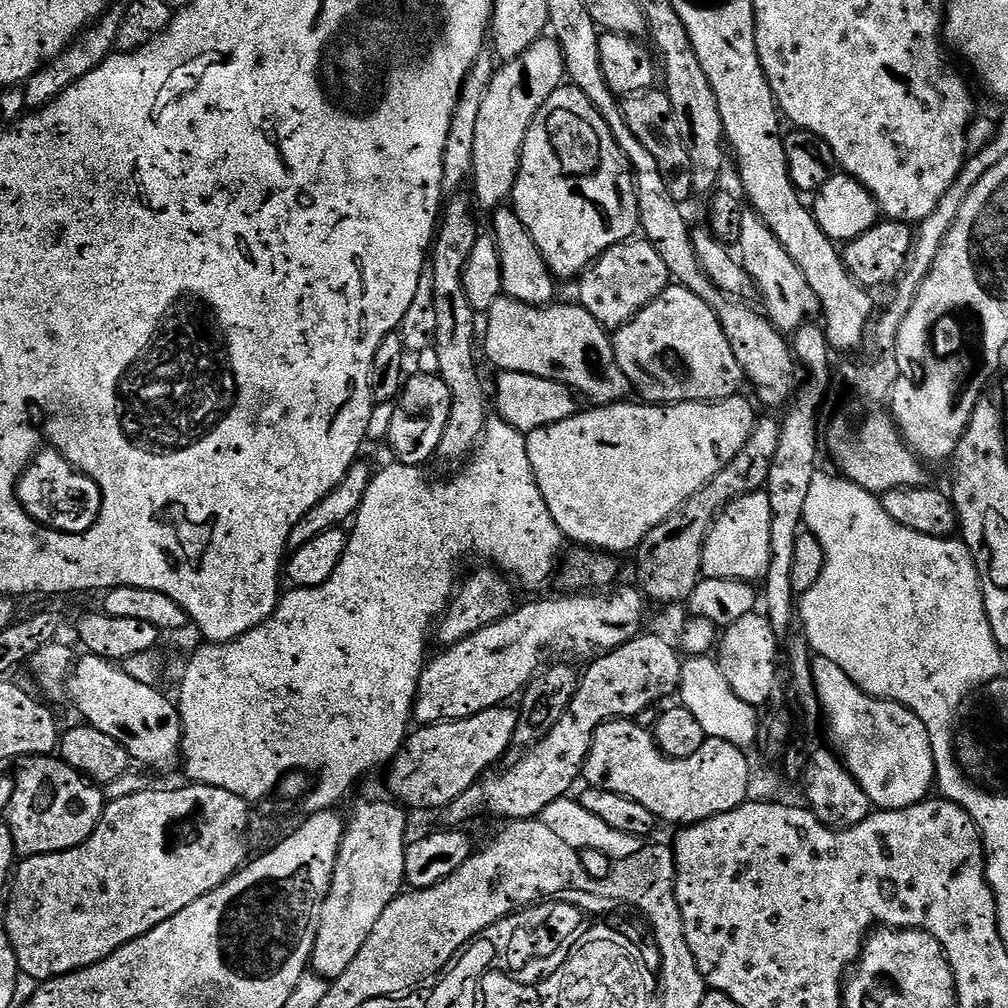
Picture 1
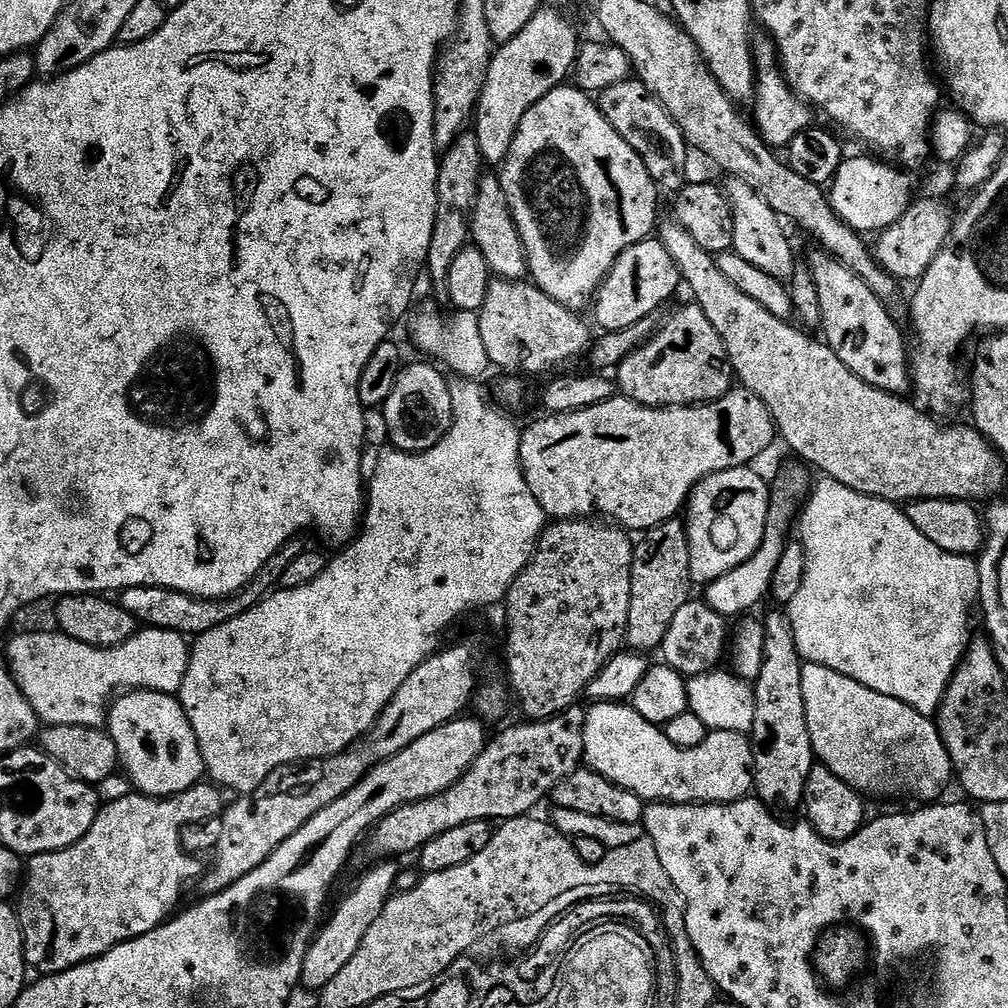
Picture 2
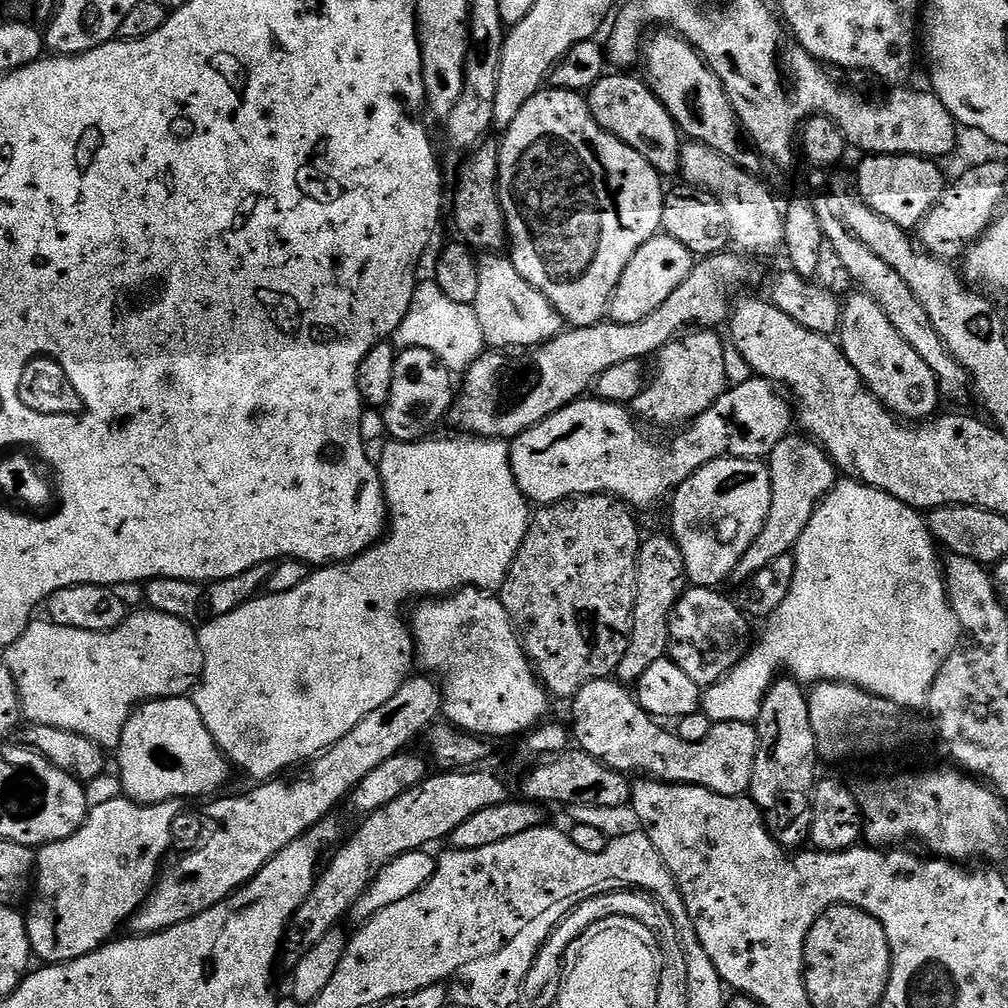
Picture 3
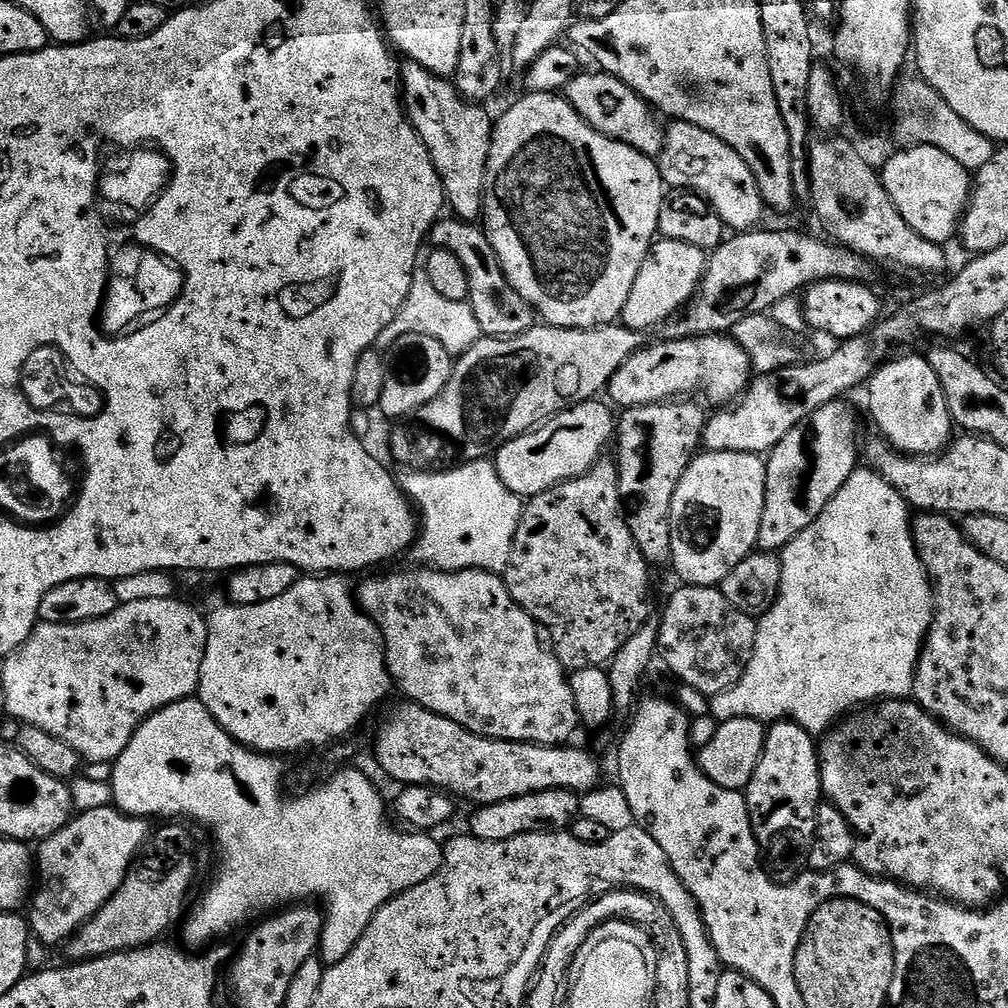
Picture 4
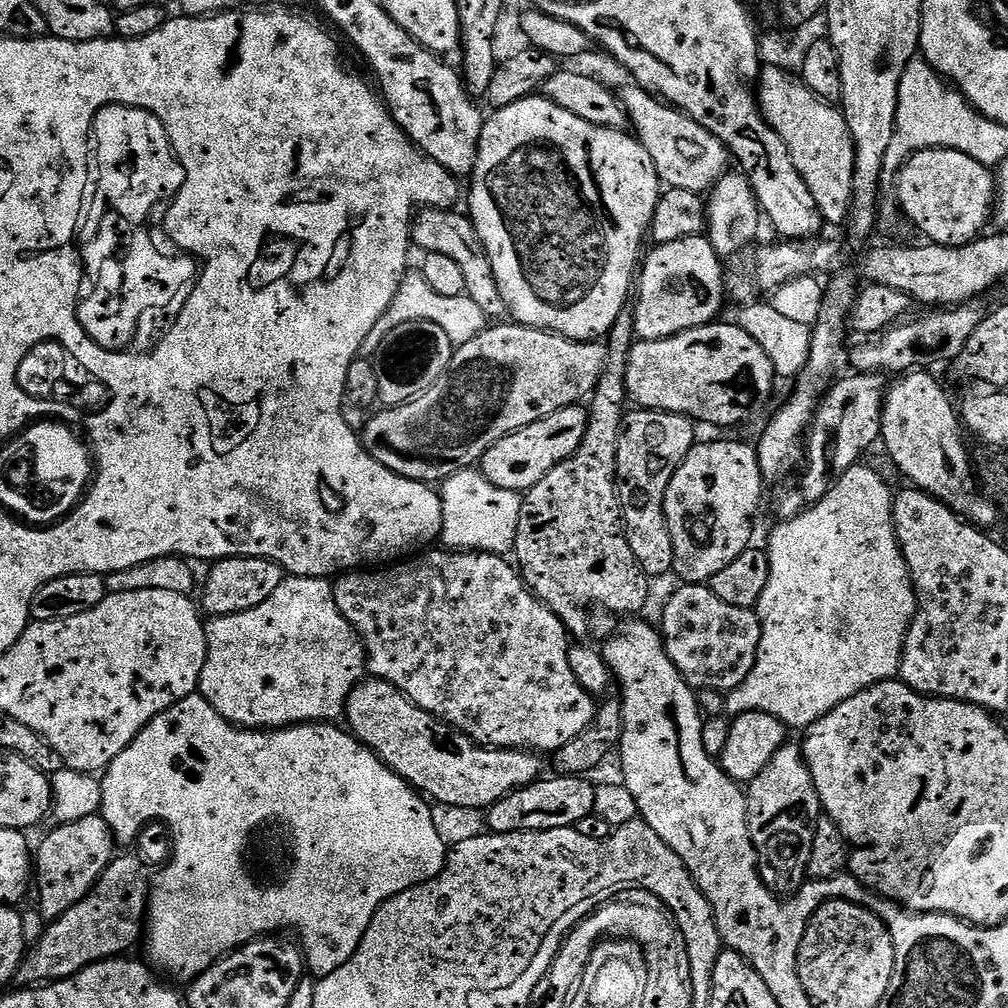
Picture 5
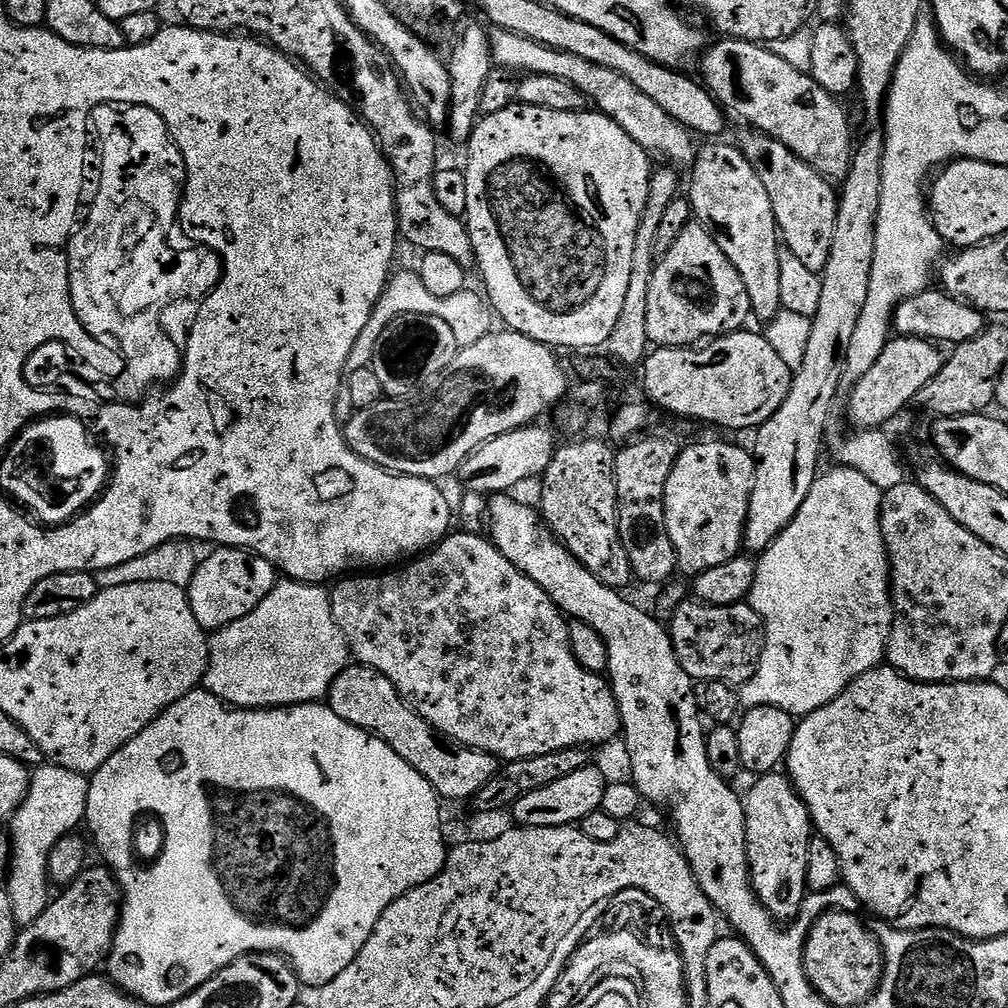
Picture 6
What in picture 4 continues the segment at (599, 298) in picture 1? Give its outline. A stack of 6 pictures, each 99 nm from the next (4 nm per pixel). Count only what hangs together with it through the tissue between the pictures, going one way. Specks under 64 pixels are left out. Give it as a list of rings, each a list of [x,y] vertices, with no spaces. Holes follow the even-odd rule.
[[[657,239],[642,262],[642,270],[638,270],[638,278],[634,278],[630,296],[626,298],[623,327],[641,334],[647,333],[647,328],[659,329],[695,296],[696,287],[704,277],[705,263],[706,252],[702,248],[682,241]]]

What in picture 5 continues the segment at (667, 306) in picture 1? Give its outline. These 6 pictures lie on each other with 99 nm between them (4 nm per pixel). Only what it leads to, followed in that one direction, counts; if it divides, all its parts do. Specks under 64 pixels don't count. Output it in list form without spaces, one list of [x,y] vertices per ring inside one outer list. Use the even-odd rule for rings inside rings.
[[[635,410],[623,417],[616,459],[616,491],[620,497],[620,511],[624,521],[624,537],[634,550],[634,558],[649,578],[664,576],[673,571],[674,542],[666,522],[664,495],[670,478],[682,466],[686,454],[697,444],[697,425],[682,413]]]

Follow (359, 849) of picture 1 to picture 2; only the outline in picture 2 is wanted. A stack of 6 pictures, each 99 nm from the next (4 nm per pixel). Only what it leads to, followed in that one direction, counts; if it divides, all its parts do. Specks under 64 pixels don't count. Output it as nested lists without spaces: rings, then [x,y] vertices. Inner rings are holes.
[[[380,862],[369,872],[364,872],[356,880],[356,885],[341,898],[332,912],[332,917],[323,921],[322,927],[312,938],[312,945],[306,950],[306,958],[302,962],[302,974],[300,984],[313,990],[322,990],[358,954],[358,946],[362,946],[362,938],[366,938],[366,930],[374,926],[378,914],[388,904],[394,895],[398,868],[395,863]]]

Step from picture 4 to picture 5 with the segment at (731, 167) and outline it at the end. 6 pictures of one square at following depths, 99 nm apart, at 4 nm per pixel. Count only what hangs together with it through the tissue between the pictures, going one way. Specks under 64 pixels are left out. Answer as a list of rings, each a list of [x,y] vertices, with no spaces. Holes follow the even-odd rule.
[[[628,82],[624,89],[619,89],[618,95],[620,105],[624,107],[628,115],[631,131],[646,150],[646,154],[650,154],[650,162],[654,162],[654,170],[658,174],[661,185],[667,186],[669,189],[681,188],[704,194],[711,190],[720,181],[720,177],[729,171],[730,153],[724,143],[714,134],[710,134],[710,130],[698,126],[698,122],[691,120],[685,112],[664,103],[663,100],[653,96],[651,92],[641,88],[635,82]]]

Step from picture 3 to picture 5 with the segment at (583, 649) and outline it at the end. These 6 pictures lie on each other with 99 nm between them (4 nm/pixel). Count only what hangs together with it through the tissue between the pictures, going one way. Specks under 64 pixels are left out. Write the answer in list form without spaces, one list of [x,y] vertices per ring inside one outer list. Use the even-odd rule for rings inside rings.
[[[625,310],[622,314],[618,314],[616,325],[606,337],[606,367],[600,381],[596,383],[594,389],[594,397],[596,401],[590,404],[588,413],[588,429],[584,435],[584,440],[578,446],[576,453],[569,460],[562,462],[558,466],[554,466],[554,470],[550,470],[550,474],[546,474],[546,478],[542,478],[542,482],[538,482],[538,486],[534,486],[530,491],[523,493],[520,505],[522,506],[522,514],[518,514],[518,534],[516,535],[516,546],[514,549],[515,567],[518,569],[520,576],[524,580],[524,586],[537,596],[541,602],[546,605],[554,614],[558,614],[558,618],[564,623],[569,633],[576,638],[584,638],[588,632],[588,612],[587,608],[601,608],[604,612],[613,612],[619,618],[628,618],[633,614],[640,614],[644,607],[648,604],[648,584],[649,577],[644,575],[644,571],[640,569],[640,563],[634,558],[634,550],[630,550],[630,542],[624,537],[624,521],[620,511],[620,497],[616,491],[616,459],[618,458],[618,438],[622,427],[622,411],[616,404],[620,404],[626,400],[624,386],[624,372],[628,365],[628,353],[631,351],[634,341],[637,339],[636,334],[636,318],[631,311]]]

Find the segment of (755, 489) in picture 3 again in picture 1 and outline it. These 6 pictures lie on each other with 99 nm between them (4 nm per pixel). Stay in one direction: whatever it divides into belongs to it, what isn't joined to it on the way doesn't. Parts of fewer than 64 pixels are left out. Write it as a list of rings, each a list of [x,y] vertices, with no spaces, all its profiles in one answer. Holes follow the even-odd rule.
[[[767,491],[747,492],[726,505],[712,523],[708,537],[702,550],[702,566],[700,567],[705,580],[747,580],[763,581],[770,566],[770,498]]]

